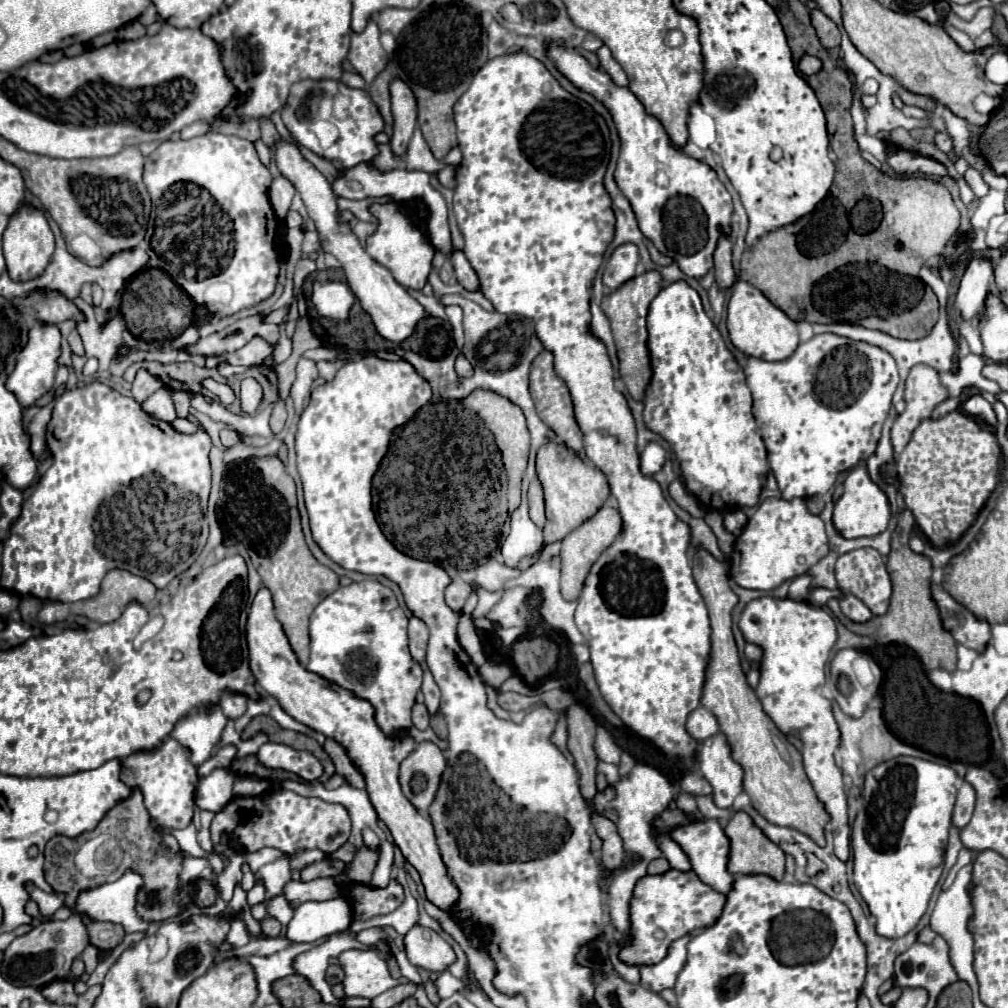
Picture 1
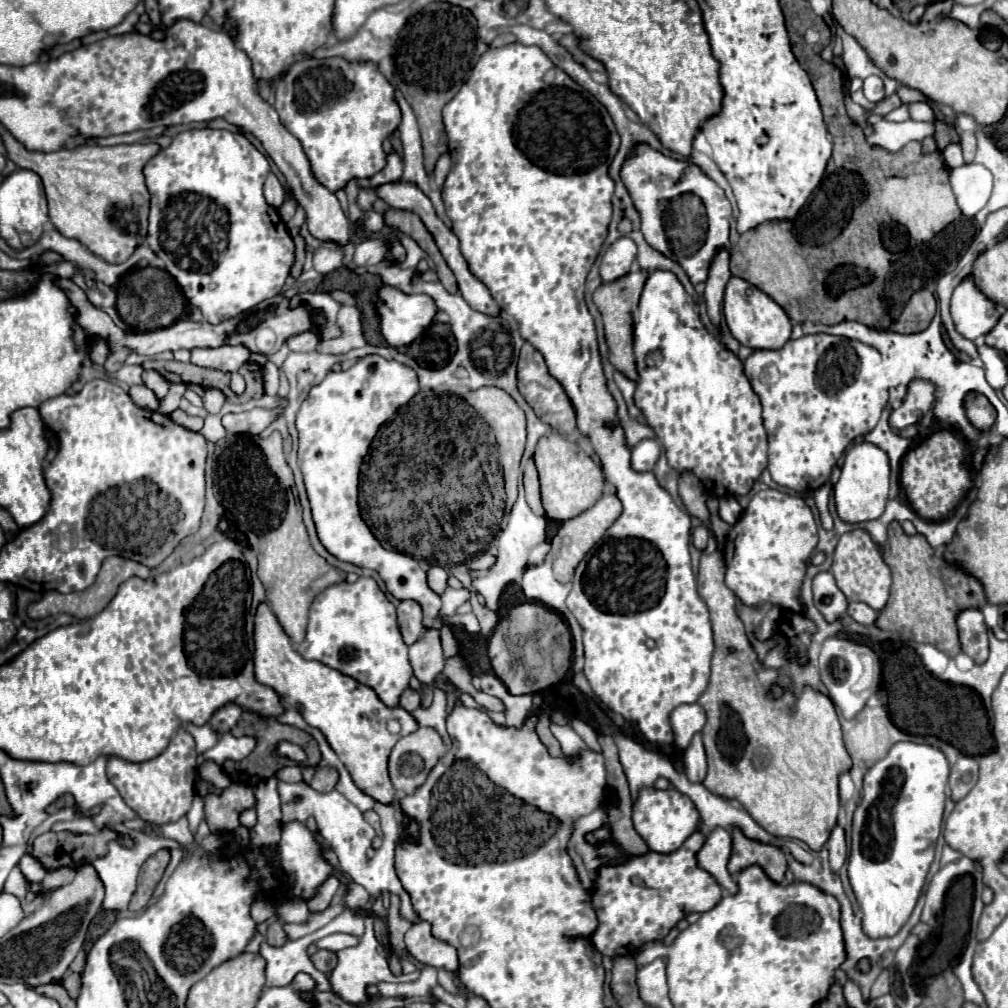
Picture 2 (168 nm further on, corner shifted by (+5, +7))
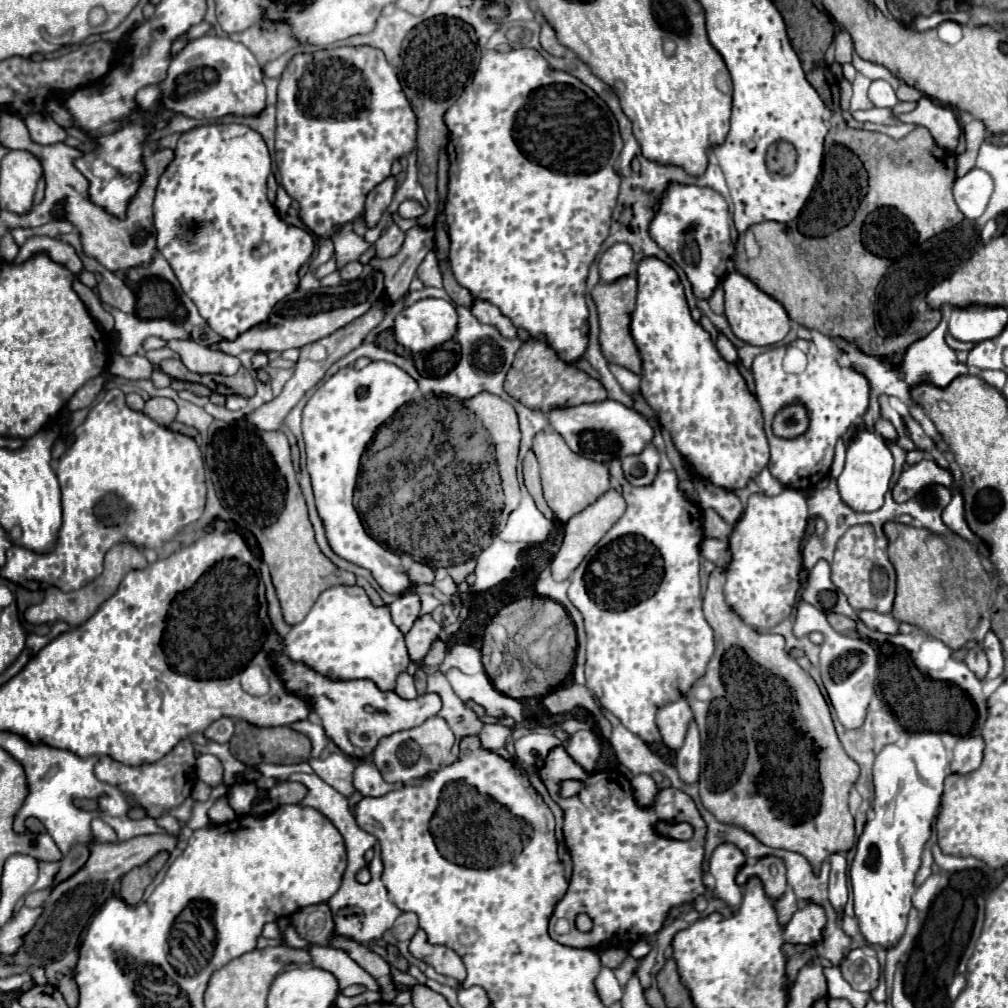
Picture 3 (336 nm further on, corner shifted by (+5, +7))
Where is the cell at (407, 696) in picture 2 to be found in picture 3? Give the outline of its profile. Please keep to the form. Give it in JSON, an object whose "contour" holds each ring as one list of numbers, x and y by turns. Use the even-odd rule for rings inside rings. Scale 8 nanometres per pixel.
{"contour":[[402,673,396,681,396,689,394,689,396,695,400,695,402,699,416,699,418,693,416,693,416,687,414,687,414,679,408,675,408,673]]}

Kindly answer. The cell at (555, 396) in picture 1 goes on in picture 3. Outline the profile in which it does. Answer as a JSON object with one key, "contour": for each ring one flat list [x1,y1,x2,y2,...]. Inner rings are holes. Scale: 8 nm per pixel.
{"contour":[[534,339,524,341,522,347,518,349,516,359,506,375,504,389,510,397,542,413,550,413,552,409,566,409,566,407,576,407,576,405,608,399,606,389,598,379,592,379,584,371,566,365,546,343,534,341]]}

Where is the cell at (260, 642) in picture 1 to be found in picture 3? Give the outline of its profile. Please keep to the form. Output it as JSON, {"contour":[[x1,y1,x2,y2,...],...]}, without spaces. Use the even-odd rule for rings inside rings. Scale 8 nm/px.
{"contour":[[270,653,270,661,272,661,272,669,280,673,280,679,284,681,288,693,296,693,298,697,304,697,310,703,310,709,322,719,328,739,332,739,336,747,342,749,344,755,354,759,372,761,374,749,382,737,388,737,396,731,418,727,428,717,434,717,442,707,440,697,436,693,426,693,412,701,406,701,398,697,394,691,386,691,386,693,380,691,368,679,334,681,330,677,324,677,322,673,316,673,312,667,300,661,298,663,292,661,284,653]]}

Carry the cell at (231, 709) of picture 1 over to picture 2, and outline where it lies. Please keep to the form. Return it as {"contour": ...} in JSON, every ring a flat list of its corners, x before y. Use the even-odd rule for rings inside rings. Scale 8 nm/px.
{"contour":[[224,705,212,715,210,727,216,733,228,733,236,725,236,721,240,719,240,713,242,713,242,709,238,705]]}

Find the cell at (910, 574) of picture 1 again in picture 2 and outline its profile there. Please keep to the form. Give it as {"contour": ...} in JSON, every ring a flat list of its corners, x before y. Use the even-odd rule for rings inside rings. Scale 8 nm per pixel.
{"contour":[[896,521,888,529,884,561,892,571,892,589,886,607,878,613,876,627,884,631,898,631,910,641,936,645,946,655,956,657,960,653,956,615,972,607,982,609,988,603,980,581,956,563,952,565,938,557,924,535,906,535]]}

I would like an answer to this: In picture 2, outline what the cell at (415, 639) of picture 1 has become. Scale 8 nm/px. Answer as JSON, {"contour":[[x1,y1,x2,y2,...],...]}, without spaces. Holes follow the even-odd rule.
{"contour":[[400,601,398,607,398,627,400,627,400,635,404,637,404,641,408,645,412,645,424,631,426,627,422,625,422,609,416,601]]}

